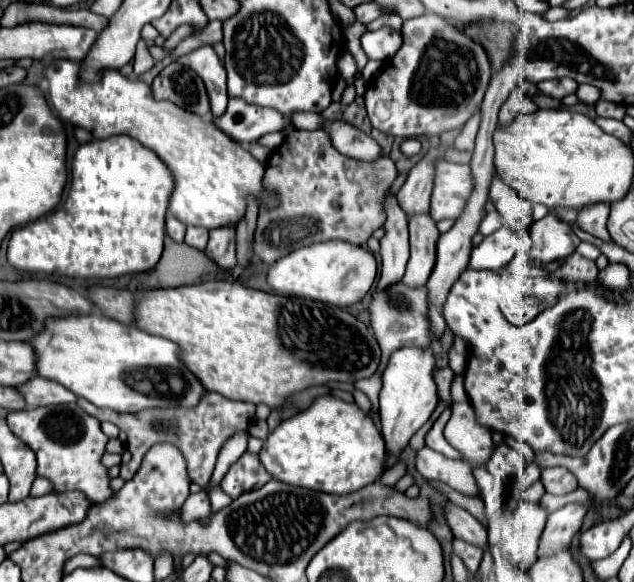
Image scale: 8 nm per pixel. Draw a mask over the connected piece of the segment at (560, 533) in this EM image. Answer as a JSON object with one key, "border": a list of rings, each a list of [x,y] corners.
{"border":[[[568,504],[552,512],[546,522],[546,530],[540,536],[536,558],[548,558],[570,546],[574,534],[578,534],[586,508],[582,504]]]}

